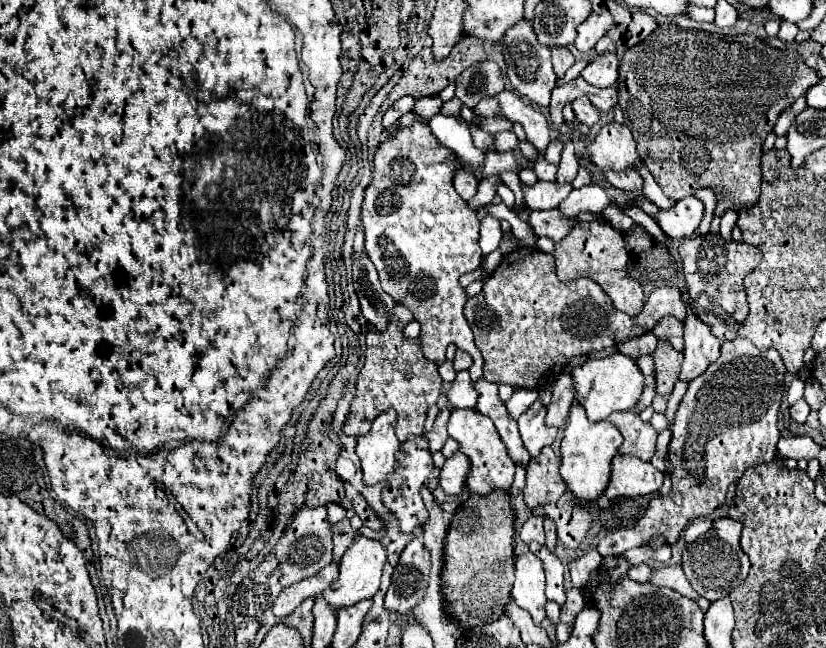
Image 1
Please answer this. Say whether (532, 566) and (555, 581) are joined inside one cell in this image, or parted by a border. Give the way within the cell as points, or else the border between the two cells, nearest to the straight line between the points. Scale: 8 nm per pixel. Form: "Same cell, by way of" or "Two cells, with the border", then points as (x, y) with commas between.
Two cells, with the border (537, 556), (543, 561), (543, 566), (545, 567), (546, 597), (548, 599)

